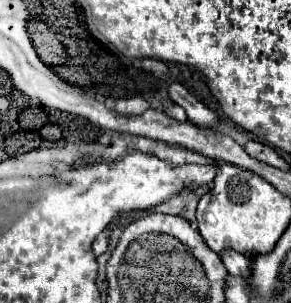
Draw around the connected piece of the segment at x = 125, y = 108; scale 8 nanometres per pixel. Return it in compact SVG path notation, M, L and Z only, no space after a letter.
M137 95L137 97L127 97L127 99L117 99L115 109L123 115L139 115L149 109L149 103L145 101L145 97Z

